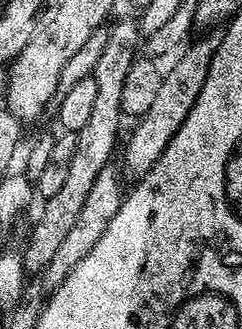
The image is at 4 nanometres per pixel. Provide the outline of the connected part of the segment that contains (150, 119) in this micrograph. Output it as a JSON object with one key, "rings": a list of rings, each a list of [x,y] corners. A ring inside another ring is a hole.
{"rings":[[[215,30],[208,32],[211,33],[201,37],[200,40],[192,39],[182,49],[181,54],[174,57],[175,65],[164,71],[161,87],[157,90],[154,101],[149,105],[149,110],[145,110],[145,114],[134,121],[135,129],[132,130],[127,145],[125,145],[125,140],[121,148],[124,164],[122,167],[125,172],[125,167],[127,167],[126,175],[128,177],[131,175],[132,178],[138,178],[149,174],[149,170],[153,170],[157,158],[161,158],[161,154],[165,154],[165,146],[169,146],[169,142],[173,142],[173,134],[177,134],[177,130],[181,130],[181,122],[185,122],[185,118],[189,118],[189,110],[193,110],[193,102],[197,102],[197,98],[201,94],[201,86],[205,86],[205,78],[209,74],[213,54],[217,50],[217,46],[221,46],[220,33]]]}

